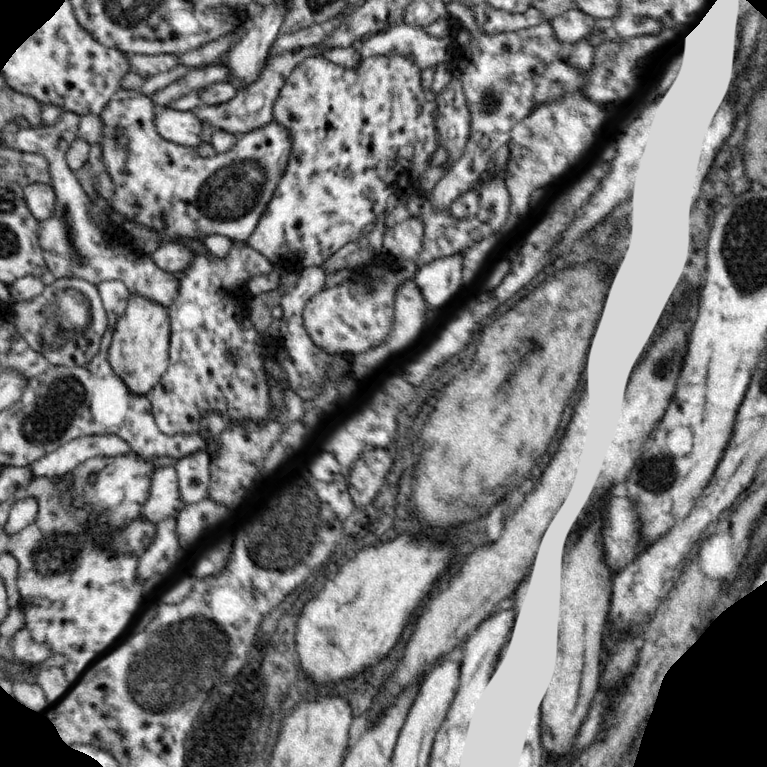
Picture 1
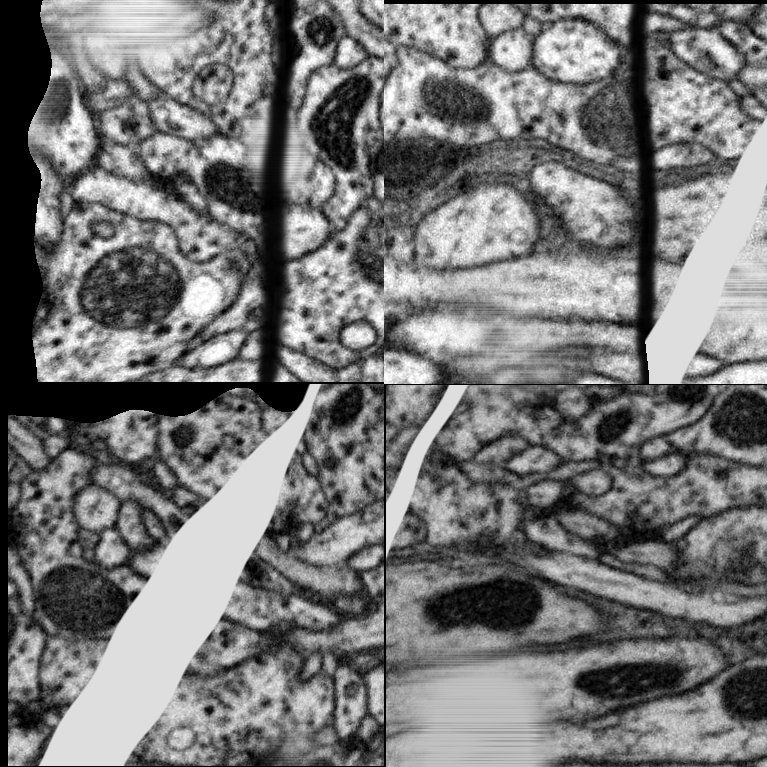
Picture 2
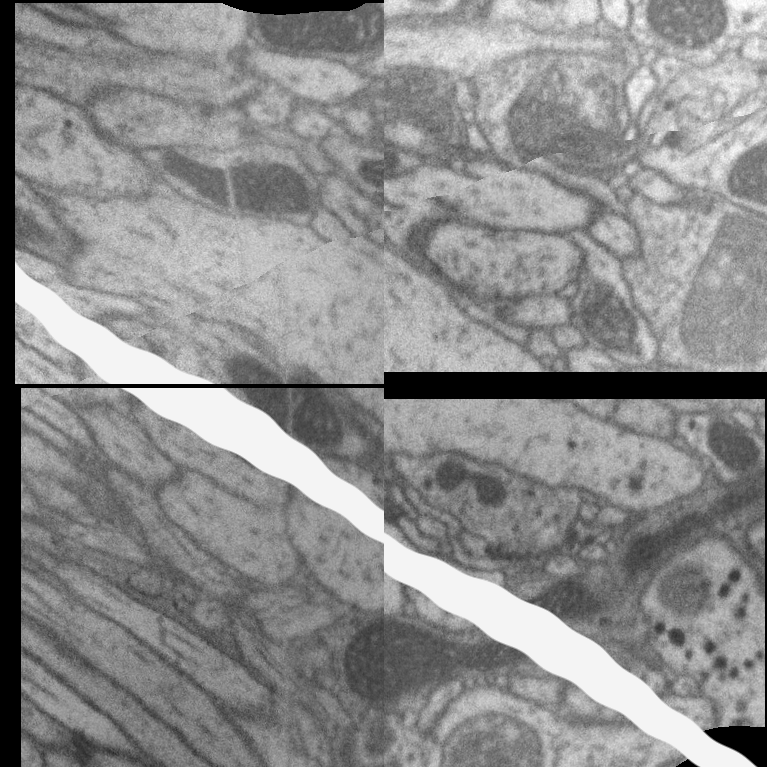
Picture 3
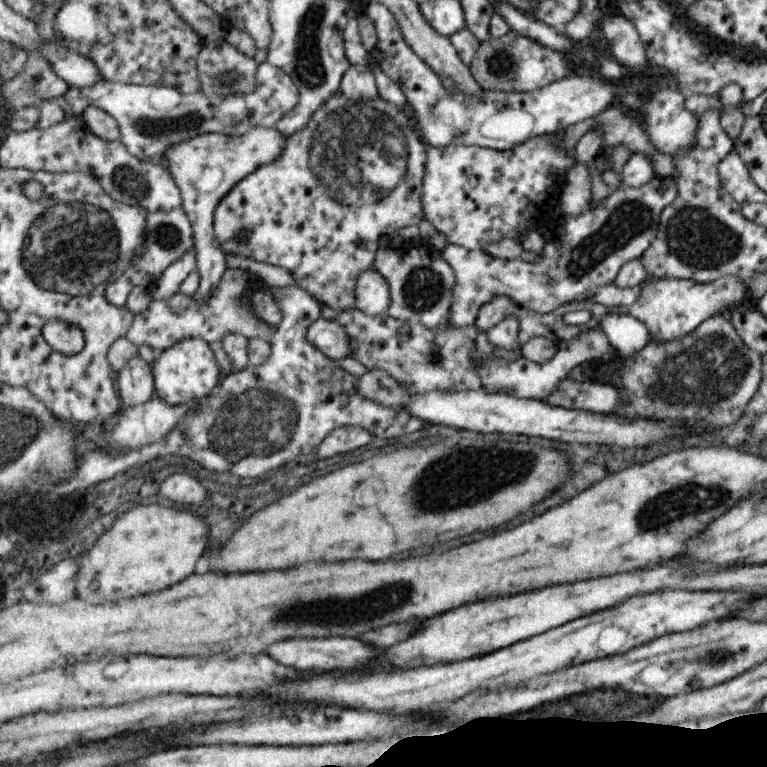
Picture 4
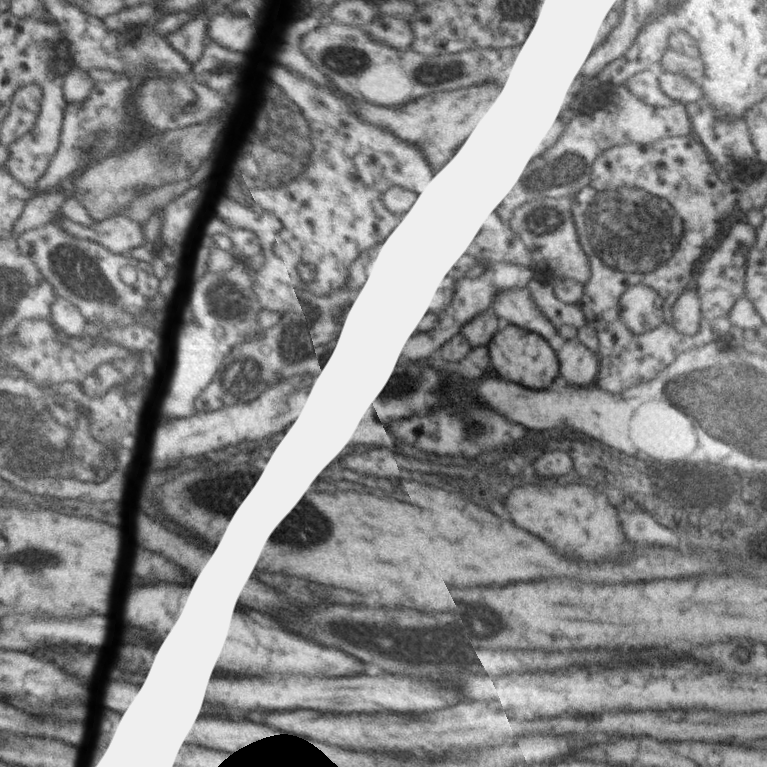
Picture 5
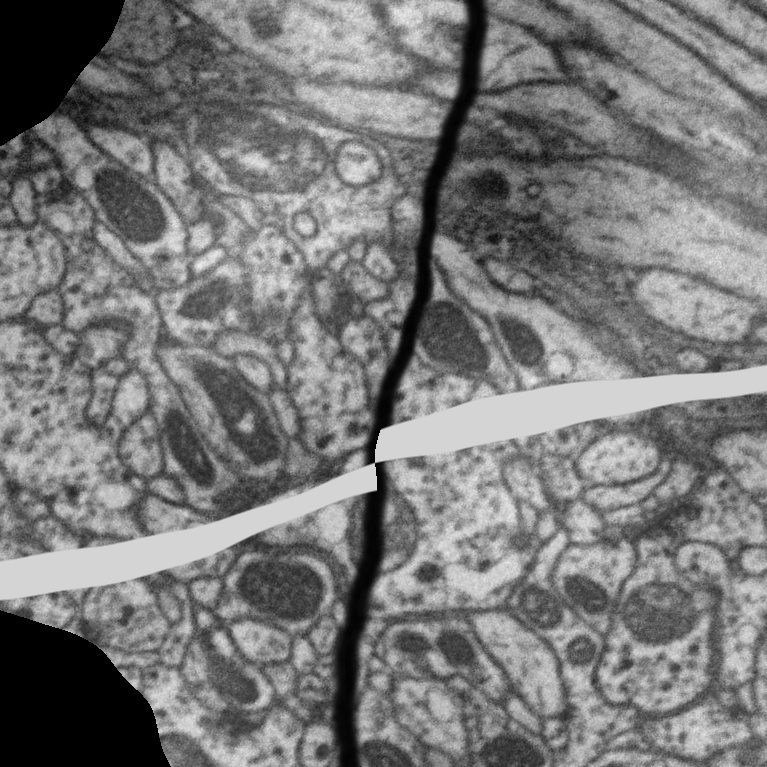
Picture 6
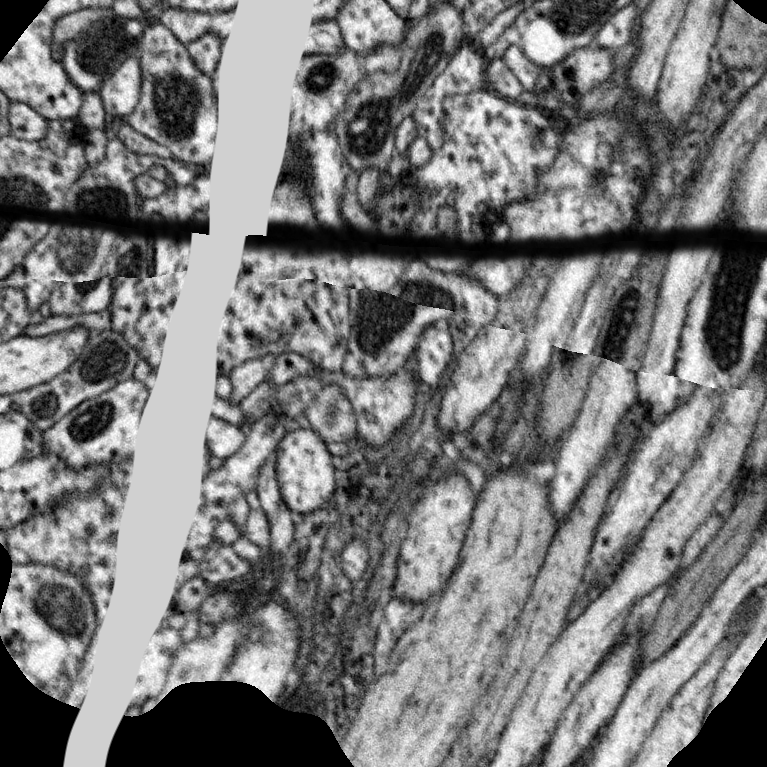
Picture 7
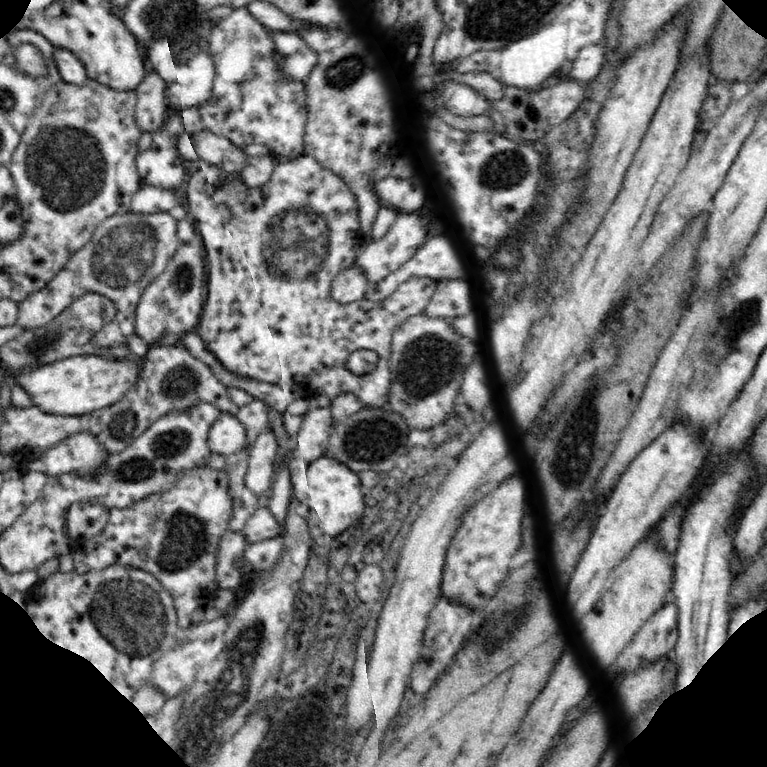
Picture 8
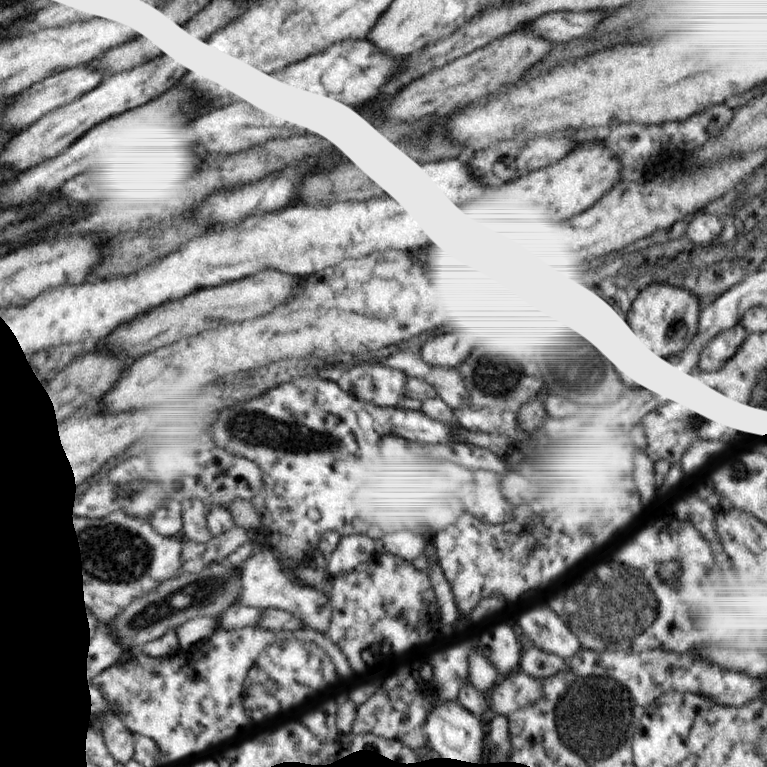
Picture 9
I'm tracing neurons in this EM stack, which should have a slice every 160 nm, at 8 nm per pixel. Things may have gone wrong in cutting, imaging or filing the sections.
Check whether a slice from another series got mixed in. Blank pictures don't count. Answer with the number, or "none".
3

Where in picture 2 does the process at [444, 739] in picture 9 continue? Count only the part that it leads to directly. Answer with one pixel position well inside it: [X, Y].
[95, 510]

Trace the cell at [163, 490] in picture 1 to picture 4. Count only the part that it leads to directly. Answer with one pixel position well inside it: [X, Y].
[168, 235]

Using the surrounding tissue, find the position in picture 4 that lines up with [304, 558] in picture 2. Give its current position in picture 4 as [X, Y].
[583, 12]

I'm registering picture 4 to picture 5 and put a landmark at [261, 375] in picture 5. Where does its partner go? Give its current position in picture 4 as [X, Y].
[415, 360]

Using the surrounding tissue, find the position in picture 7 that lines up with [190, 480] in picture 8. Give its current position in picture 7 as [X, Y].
[107, 454]

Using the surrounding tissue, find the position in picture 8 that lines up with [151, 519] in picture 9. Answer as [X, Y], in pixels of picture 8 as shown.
[509, 48]

